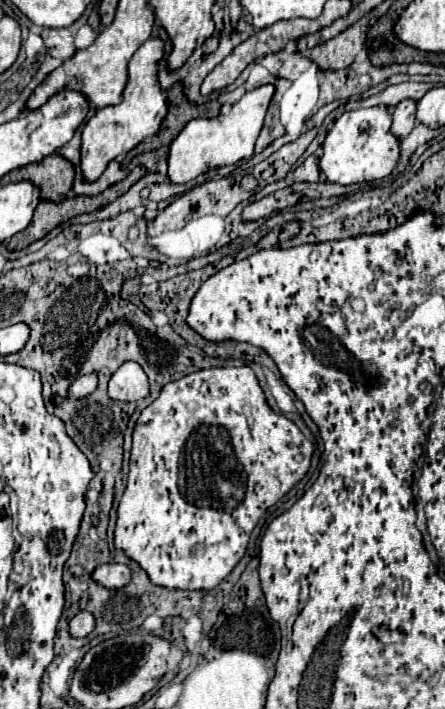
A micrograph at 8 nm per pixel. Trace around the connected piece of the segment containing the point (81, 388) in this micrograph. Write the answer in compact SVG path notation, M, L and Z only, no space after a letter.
M84 375L80 379L76 379L72 385L70 385L70 393L78 399L84 399L88 395L92 395L96 391L96 385L98 385L98 377L96 375Z

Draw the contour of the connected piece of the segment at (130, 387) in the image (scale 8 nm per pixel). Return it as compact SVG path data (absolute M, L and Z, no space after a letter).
M126 361L108 383L108 395L116 401L138 401L148 397L148 393L148 377L134 361Z

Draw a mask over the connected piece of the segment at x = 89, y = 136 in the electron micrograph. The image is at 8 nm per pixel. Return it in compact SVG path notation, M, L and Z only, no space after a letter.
M150 37L130 59L128 63L128 83L122 93L122 103L98 109L94 117L82 129L82 149L80 149L80 169L84 181L96 181L108 163L134 149L140 141L152 137L158 129L162 119L166 117L166 93L160 89L156 71L158 59L164 55L164 43L158 37Z

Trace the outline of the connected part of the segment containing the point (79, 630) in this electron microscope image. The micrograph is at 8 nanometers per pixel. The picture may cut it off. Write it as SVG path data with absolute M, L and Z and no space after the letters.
M80 611L70 621L70 635L72 637L86 637L94 629L94 615L88 611Z

